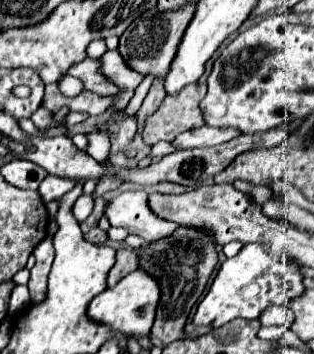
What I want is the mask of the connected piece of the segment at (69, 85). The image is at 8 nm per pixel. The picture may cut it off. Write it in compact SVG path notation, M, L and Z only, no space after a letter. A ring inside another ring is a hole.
M65 75L63 81L59 81L59 89L61 89L61 93L65 97L75 97L75 95L79 95L83 91L83 83L79 79L71 77L71 75Z

